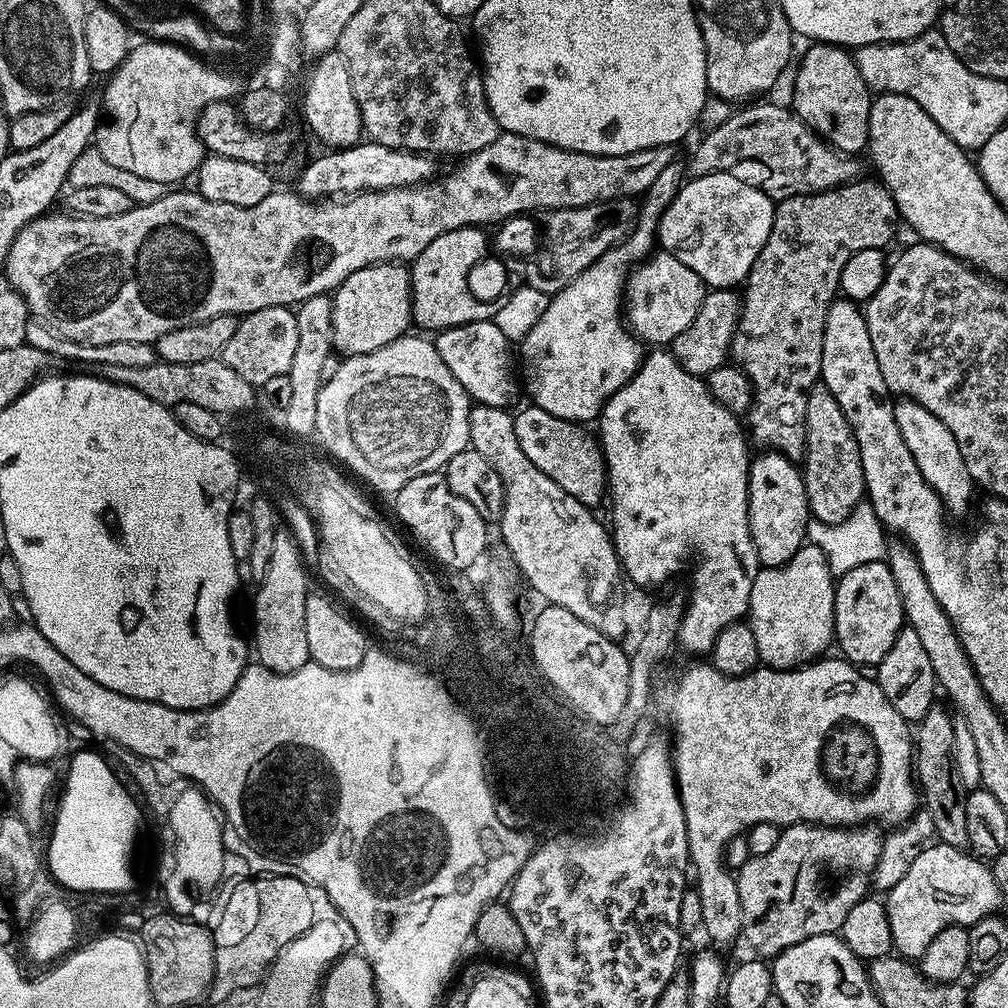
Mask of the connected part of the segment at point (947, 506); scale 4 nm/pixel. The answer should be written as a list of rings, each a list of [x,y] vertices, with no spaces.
[[[903,398],[895,401],[898,430],[902,430],[902,442],[914,454],[914,462],[918,462],[918,470],[922,470],[922,478],[938,494],[944,504],[945,513],[949,517],[964,516],[972,508],[972,488],[974,481],[970,470],[966,470],[966,458],[962,458],[962,450],[958,450],[958,442],[926,406],[918,406],[913,400]]]

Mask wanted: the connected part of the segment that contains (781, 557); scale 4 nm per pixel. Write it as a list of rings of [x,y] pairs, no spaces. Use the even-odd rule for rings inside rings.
[[[764,450],[761,456],[753,455],[748,466],[748,521],[754,550],[761,565],[766,568],[782,567],[790,562],[795,552],[806,543],[810,513],[808,499],[804,489],[804,477],[801,469],[793,461],[785,458],[781,452]]]

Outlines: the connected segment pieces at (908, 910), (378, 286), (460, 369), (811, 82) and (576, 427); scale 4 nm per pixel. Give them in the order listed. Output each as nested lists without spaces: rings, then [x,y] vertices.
[[[939,842],[924,848],[902,882],[886,894],[892,947],[905,958],[918,958],[951,924],[970,926],[999,913],[1002,897],[991,867],[983,859]]]
[[[389,262],[386,264],[371,264],[362,270],[354,270],[354,274],[350,274],[350,278],[346,278],[346,282],[342,282],[340,287],[336,289],[332,296],[332,347],[341,357],[361,356],[362,354],[370,354],[374,350],[382,350],[382,346],[386,346],[390,342],[394,342],[400,336],[405,335],[409,331],[412,324],[412,273],[403,263]]]
[[[493,319],[470,322],[453,328],[443,328],[435,333],[434,343],[438,358],[446,362],[446,370],[458,378],[458,382],[476,404],[511,409],[518,392],[518,368],[514,363],[514,344],[498,330]]]
[[[819,42],[808,46],[804,57],[795,65],[796,81],[792,84],[791,107],[831,148],[845,154],[860,154],[868,146],[868,123],[873,97],[858,74],[856,57],[839,44]]]
[[[527,406],[514,416],[514,434],[518,438],[518,446],[522,446],[526,458],[542,470],[542,474],[550,474],[566,494],[574,494],[578,502],[596,506],[600,499],[605,499],[608,483],[608,469],[604,467],[604,449],[595,435],[587,432],[587,427],[571,420],[554,418],[554,414],[546,414],[546,410],[535,406]]]

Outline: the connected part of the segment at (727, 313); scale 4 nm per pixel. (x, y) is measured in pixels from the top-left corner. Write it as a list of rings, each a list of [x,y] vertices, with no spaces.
[[[732,288],[705,291],[702,306],[698,314],[694,314],[694,322],[690,322],[690,326],[686,326],[686,330],[682,330],[682,334],[678,334],[678,338],[674,338],[670,345],[671,354],[682,370],[707,378],[710,370],[718,370],[718,366],[729,363],[734,330],[740,317],[741,299],[741,293]]]

